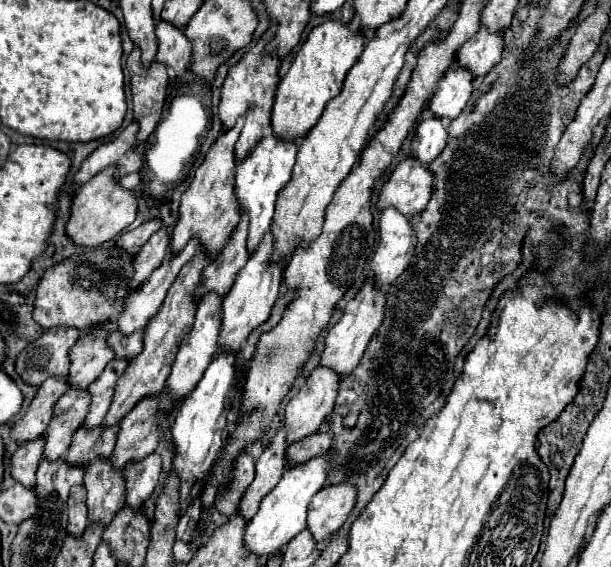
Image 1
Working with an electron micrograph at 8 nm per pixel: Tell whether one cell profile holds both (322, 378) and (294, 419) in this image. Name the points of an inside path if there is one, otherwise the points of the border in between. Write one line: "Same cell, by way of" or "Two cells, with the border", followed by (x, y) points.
Same cell, by way of (311, 400)

